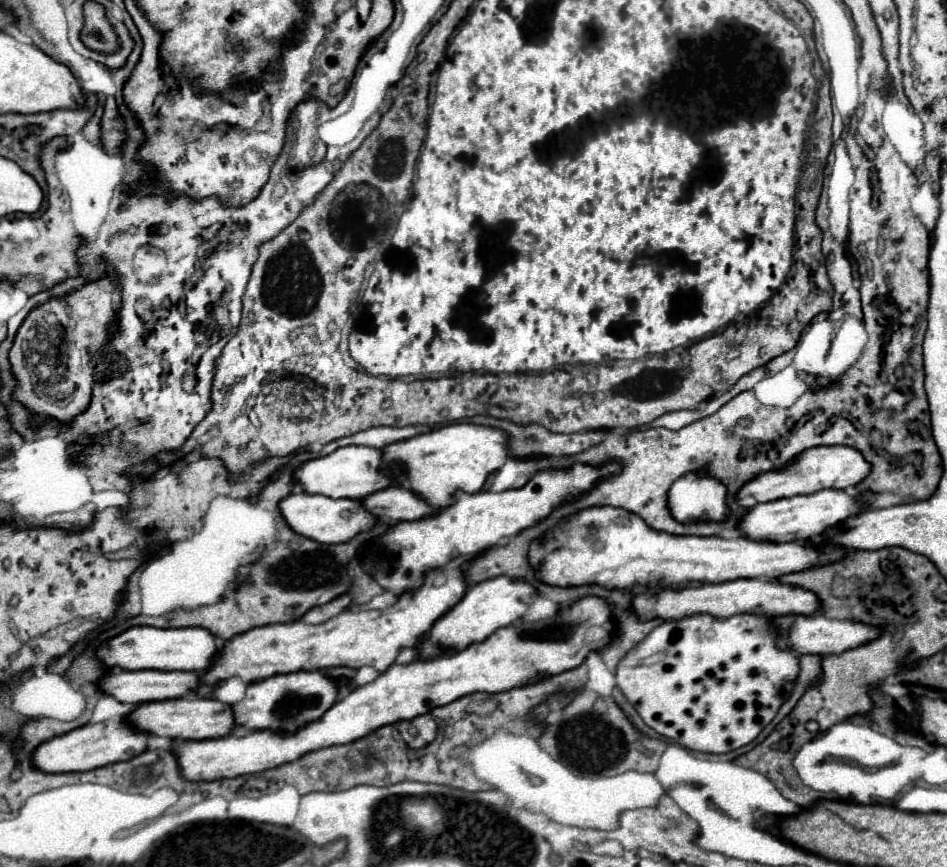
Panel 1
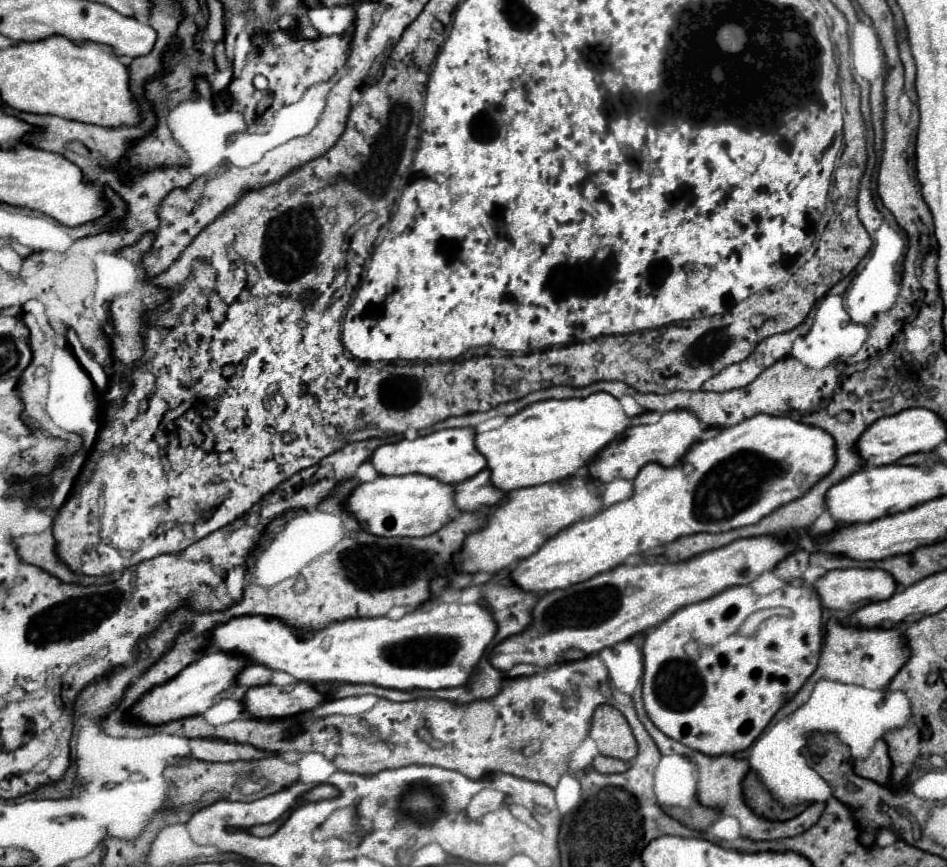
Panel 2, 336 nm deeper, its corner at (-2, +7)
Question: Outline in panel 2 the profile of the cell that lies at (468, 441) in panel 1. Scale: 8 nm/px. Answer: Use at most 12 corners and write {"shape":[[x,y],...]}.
{"shape":[[606,391],[478,433],[494,485],[580,473],[630,427]]}

